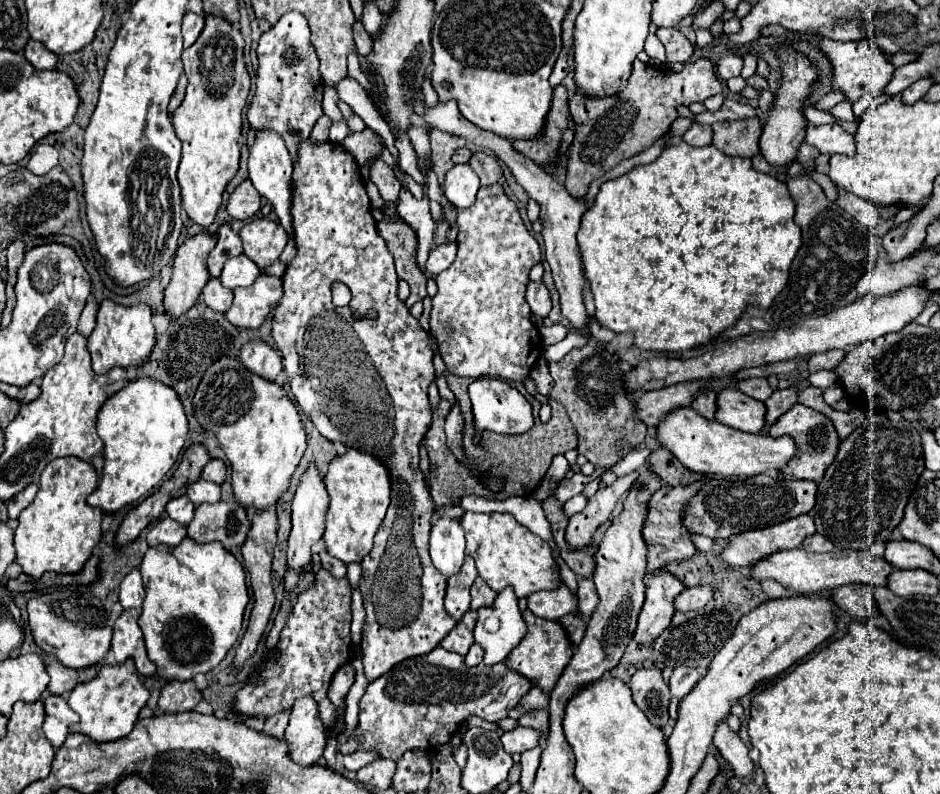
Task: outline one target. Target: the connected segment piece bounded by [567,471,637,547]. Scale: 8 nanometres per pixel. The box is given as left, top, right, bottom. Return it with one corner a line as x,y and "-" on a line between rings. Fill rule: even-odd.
637,471
617,477
613,485
599,489
587,503
587,507
581,513
575,513
567,527
567,543
569,547
585,547
591,543
599,527
611,519
613,511
617,509
619,499
633,487
637,481

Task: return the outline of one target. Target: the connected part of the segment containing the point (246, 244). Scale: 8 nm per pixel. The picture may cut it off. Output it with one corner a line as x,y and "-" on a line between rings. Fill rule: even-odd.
253,219
245,223
239,231
239,237
243,241
243,255
255,261
261,269
277,261
287,245
287,233
283,227
269,219

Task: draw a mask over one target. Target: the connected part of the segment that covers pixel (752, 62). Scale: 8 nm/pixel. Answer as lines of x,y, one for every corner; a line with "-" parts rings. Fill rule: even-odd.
747,54
743,57
744,67
741,76
745,79
754,76
757,68
758,58
753,54

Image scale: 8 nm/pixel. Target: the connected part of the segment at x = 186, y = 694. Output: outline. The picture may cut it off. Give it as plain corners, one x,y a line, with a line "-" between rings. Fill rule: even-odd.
169,681
161,689
159,709
165,713
183,713
183,711
191,711
201,699
203,697
195,689
193,681

